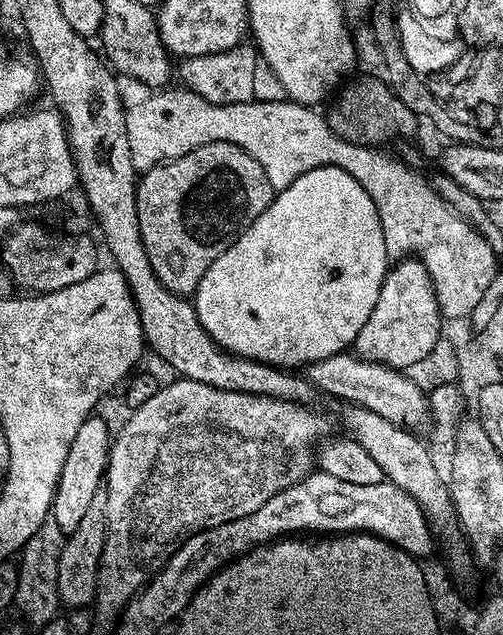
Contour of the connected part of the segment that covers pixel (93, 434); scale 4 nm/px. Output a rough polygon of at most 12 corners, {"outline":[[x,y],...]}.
{"outline":[[93,413],[66,453],[50,512],[66,535],[99,494],[113,432]]}

